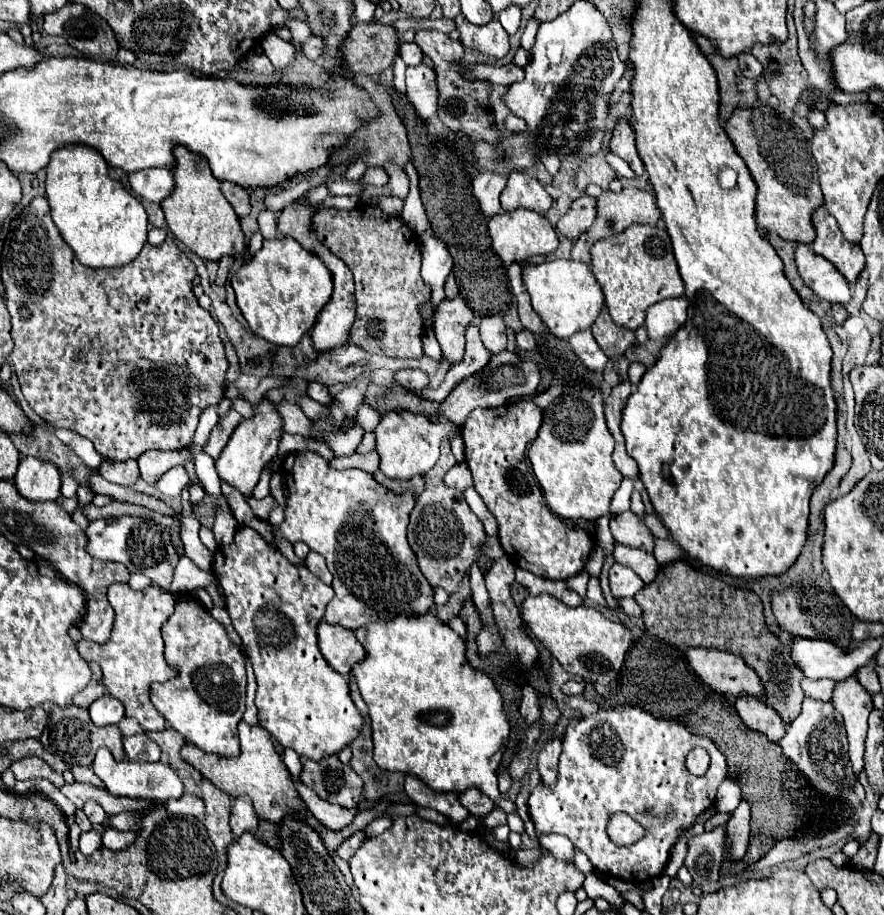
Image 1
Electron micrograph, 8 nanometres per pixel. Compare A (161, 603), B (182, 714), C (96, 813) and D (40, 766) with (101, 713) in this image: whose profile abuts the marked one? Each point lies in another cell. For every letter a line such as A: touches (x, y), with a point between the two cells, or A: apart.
A: touches (118, 699)
B: apart
C: apart
D: apart

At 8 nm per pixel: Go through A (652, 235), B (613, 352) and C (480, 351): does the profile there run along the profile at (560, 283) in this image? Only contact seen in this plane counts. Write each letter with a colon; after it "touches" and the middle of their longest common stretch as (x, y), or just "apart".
A: touches (599, 284)
B: touches (596, 318)
C: apart

